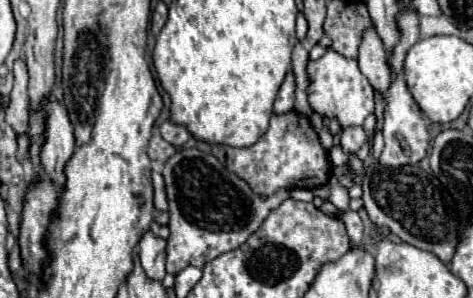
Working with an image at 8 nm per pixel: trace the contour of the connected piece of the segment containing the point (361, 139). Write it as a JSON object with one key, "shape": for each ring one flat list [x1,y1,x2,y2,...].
{"shape":[[349,127,341,133,341,147,345,151,357,153,365,141,367,141,367,135,365,135,363,127]]}

